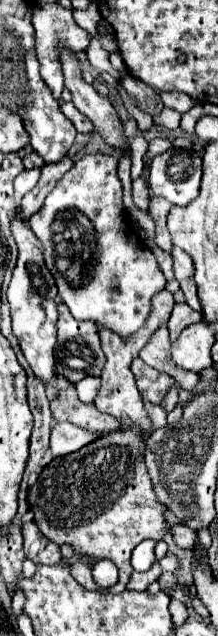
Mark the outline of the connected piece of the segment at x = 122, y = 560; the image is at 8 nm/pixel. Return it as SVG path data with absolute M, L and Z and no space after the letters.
M163 289L161 293L157 293L153 297L153 311L147 319L147 325L131 339L121 339L105 327L99 329L107 363L101 371L101 389L93 403L99 411L113 413L113 417L117 417L121 425L117 431L101 435L97 441L81 447L79 451L55 457L41 471L37 483L29 493L29 505L35 513L35 523L47 539L59 545L71 543L79 553L91 555L95 559L111 559L117 565L119 581L109 589L101 589L93 581L89 565L73 563L71 575L89 591L121 593L133 573L131 551L145 539L161 541L169 531L169 525L165 521L167 509L157 501L157 495L153 493L153 481L143 463L151 421L129 365L149 341L151 333L159 325L167 323L173 305L175 297L171 291Z

